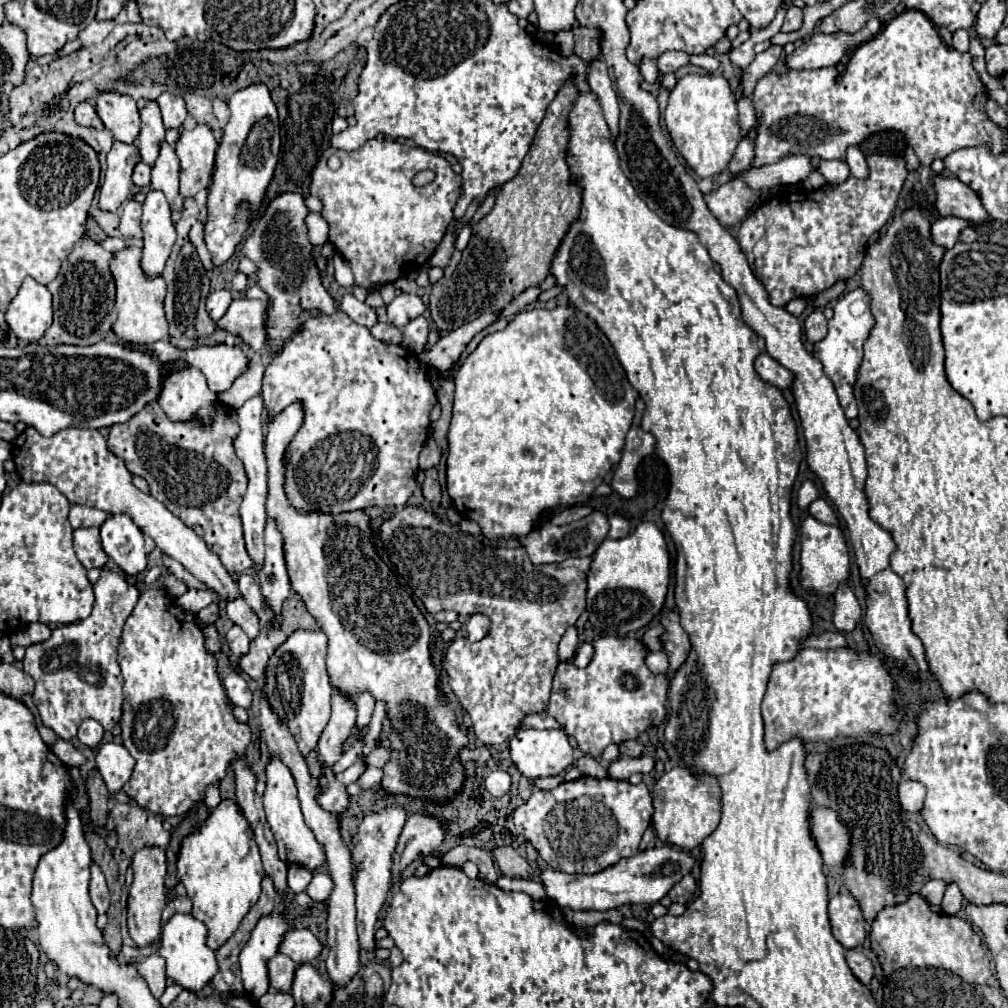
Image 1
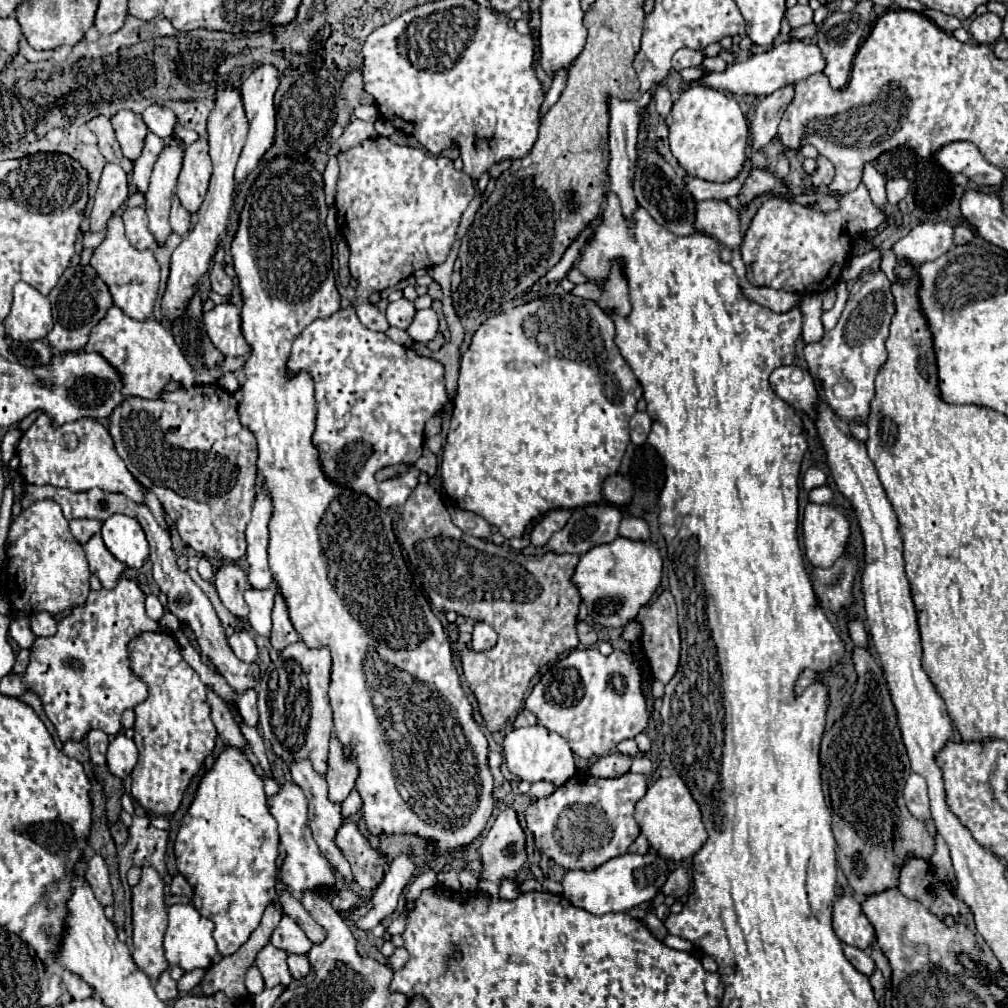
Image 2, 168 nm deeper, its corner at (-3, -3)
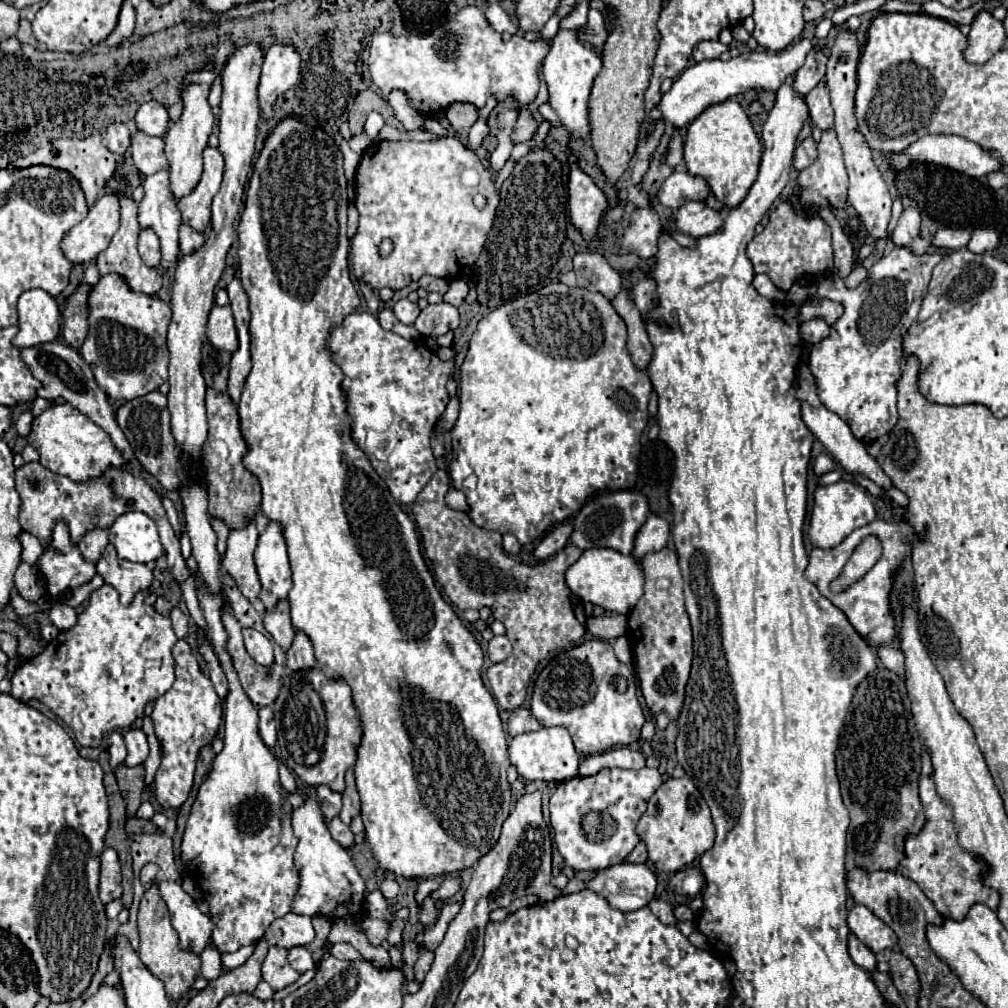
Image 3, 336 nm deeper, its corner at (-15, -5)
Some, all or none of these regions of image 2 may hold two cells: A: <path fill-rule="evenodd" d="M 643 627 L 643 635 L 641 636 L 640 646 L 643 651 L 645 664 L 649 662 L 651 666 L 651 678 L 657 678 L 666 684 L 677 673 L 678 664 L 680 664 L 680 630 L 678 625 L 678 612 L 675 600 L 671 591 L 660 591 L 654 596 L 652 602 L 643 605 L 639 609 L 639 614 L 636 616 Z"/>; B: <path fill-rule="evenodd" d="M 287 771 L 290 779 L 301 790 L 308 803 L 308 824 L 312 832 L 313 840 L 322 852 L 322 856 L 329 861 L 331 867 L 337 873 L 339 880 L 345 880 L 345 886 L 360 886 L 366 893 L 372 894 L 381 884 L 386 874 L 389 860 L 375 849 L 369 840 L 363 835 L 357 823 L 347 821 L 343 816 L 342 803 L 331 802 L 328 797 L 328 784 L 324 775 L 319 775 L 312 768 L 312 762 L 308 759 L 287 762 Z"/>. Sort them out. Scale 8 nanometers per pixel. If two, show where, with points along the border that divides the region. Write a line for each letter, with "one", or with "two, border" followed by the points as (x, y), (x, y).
A: one
B: two, border (346, 819), (336, 831), (334, 842), (350, 866), (354, 883)

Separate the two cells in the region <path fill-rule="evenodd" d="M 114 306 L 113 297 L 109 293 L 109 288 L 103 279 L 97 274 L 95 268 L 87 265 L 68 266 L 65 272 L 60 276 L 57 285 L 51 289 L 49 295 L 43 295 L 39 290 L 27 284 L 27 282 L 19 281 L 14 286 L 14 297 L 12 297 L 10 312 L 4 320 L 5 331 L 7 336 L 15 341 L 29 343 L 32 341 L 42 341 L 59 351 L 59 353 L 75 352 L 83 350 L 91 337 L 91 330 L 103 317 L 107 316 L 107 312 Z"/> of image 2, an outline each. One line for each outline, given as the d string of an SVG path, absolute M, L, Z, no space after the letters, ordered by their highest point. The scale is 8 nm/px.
M87 265L68 266L60 276L57 285L51 289L48 298L52 306L53 325L47 334L45 344L59 353L83 350L91 337L91 330L114 306L113 297L95 268Z
M19 281L14 286L10 312L4 320L7 336L15 341L45 342L53 325L52 306L48 295Z

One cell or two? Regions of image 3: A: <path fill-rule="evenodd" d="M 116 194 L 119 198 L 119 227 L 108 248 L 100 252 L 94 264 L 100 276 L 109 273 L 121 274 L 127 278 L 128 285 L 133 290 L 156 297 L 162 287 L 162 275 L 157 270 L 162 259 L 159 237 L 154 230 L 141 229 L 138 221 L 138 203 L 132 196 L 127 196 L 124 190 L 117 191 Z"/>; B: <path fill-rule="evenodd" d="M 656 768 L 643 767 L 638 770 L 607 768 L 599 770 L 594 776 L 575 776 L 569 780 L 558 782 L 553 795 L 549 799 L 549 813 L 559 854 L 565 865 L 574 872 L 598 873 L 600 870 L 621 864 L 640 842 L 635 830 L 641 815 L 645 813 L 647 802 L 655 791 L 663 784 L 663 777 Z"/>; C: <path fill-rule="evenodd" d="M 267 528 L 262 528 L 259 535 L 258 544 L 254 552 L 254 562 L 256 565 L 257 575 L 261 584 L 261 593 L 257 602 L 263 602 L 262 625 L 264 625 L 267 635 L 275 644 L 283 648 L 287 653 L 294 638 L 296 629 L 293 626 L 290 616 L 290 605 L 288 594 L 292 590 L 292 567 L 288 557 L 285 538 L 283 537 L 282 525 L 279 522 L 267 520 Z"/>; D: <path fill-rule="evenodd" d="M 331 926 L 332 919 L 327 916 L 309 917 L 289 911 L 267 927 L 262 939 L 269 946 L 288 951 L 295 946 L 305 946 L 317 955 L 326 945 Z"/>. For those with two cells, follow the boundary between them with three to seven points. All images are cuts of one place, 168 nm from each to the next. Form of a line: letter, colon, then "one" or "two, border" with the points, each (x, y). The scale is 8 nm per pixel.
A: two, border (142, 229), (137, 237), (138, 254), (147, 265), (156, 268)
B: one
C: two, border (287, 599), (281, 599), (276, 604), (274, 610), (263, 611)
D: two, border (312, 917), (311, 924), (315, 934), (312, 940), (305, 946)

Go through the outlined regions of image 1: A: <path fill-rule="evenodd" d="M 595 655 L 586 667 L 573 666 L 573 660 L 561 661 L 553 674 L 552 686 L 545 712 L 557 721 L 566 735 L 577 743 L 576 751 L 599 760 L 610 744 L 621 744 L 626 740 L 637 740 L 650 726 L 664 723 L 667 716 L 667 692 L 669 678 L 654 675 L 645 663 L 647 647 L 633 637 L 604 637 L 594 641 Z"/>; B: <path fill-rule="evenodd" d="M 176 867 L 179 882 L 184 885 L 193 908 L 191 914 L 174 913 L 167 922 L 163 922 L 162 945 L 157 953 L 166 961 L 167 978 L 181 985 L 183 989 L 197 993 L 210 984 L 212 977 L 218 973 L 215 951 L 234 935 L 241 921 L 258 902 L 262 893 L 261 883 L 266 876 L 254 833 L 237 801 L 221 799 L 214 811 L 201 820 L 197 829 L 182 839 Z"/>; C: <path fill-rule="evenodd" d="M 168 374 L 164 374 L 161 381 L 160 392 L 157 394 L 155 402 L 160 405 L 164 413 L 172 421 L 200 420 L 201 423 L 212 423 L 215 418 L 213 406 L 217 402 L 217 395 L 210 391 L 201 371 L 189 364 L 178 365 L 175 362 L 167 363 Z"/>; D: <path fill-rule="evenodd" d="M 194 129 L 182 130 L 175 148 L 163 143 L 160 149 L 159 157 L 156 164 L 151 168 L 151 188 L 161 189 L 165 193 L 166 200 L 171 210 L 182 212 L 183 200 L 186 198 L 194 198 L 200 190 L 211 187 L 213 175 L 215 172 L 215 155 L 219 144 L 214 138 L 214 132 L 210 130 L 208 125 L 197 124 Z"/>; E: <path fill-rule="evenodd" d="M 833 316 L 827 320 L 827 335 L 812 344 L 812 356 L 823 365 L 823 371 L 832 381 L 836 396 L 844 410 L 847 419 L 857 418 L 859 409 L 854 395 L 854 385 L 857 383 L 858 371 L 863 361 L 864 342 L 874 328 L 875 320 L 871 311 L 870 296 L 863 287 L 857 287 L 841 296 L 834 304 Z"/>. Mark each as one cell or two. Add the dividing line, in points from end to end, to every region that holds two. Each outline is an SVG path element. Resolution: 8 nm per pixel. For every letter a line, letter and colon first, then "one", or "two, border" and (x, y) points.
A: one
B: two, border (191, 914), (200, 920), (207, 929), (206, 943), (214, 952)
C: one
D: two, border (175, 148), (174, 151), (179, 161), (178, 191), (183, 199)
E: one

